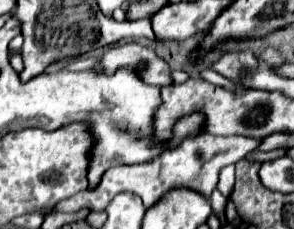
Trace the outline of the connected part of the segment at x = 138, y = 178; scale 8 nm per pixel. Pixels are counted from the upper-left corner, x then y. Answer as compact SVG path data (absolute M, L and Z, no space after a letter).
M200 134L198 138L186 138L180 146L168 148L150 162L134 164L134 166L116 166L104 172L102 182L96 190L84 190L76 196L64 200L62 204L56 204L58 212L78 212L82 208L90 210L104 210L108 202L118 192L132 192L144 200L144 206L150 208L162 194L172 190L172 186L188 186L192 190L198 190L204 196L210 196L212 190L218 184L218 174L224 166L236 164L246 154L254 152L260 146L260 140L246 138L246 136L210 136Z

